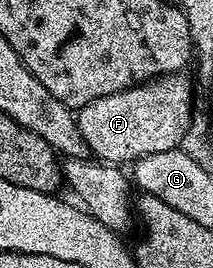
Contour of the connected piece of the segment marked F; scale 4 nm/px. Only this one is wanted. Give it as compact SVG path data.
M181 72L165 74L162 78L152 78L151 81L143 82L139 86L111 92L111 96L99 96L99 100L91 100L91 104L80 107L75 117L79 132L83 132L85 150L94 159L106 164L132 164L155 152L178 149L184 143L181 141L193 122L193 86L185 76Z

